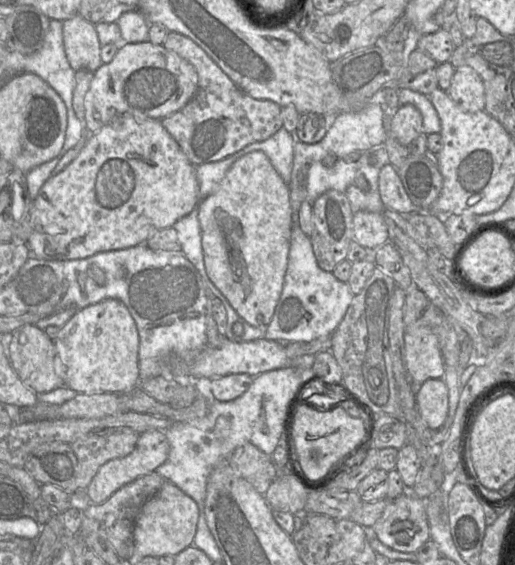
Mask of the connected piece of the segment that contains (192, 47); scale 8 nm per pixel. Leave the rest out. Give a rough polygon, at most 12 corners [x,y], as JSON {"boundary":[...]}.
{"boundary":[[193,40],[162,45],[197,72],[161,120],[194,166],[282,127],[281,107],[244,93]]}

